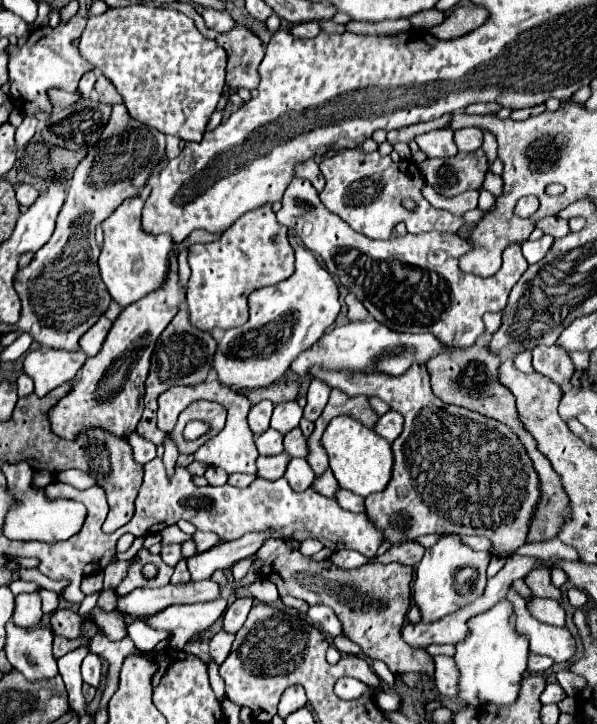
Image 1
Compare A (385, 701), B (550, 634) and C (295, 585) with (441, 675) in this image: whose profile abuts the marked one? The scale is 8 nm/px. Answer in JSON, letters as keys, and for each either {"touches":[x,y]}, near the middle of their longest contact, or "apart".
{"A":"apart","B":"apart","C":{"touches":[433,667]}}

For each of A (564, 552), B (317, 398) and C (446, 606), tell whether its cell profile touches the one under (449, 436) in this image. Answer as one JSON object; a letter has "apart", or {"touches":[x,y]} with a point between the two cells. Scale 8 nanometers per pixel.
{"A":{"touches":[519,547]},"B":{"touches":[322,381]},"C":{"touches":[450,532]}}

